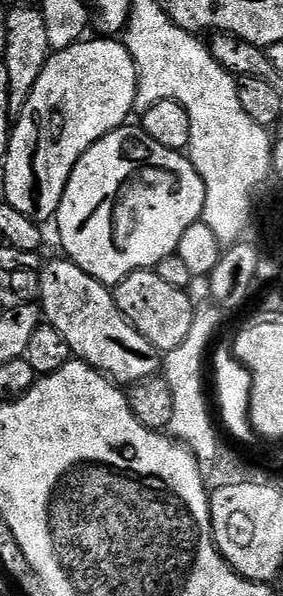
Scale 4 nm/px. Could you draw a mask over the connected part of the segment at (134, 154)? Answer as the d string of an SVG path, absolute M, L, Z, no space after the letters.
M126 124L103 136L75 164L55 215L64 257L104 286L116 287L128 274L152 270L176 254L179 240L191 224L202 221L206 192L203 176L180 150L163 148L137 124Z

